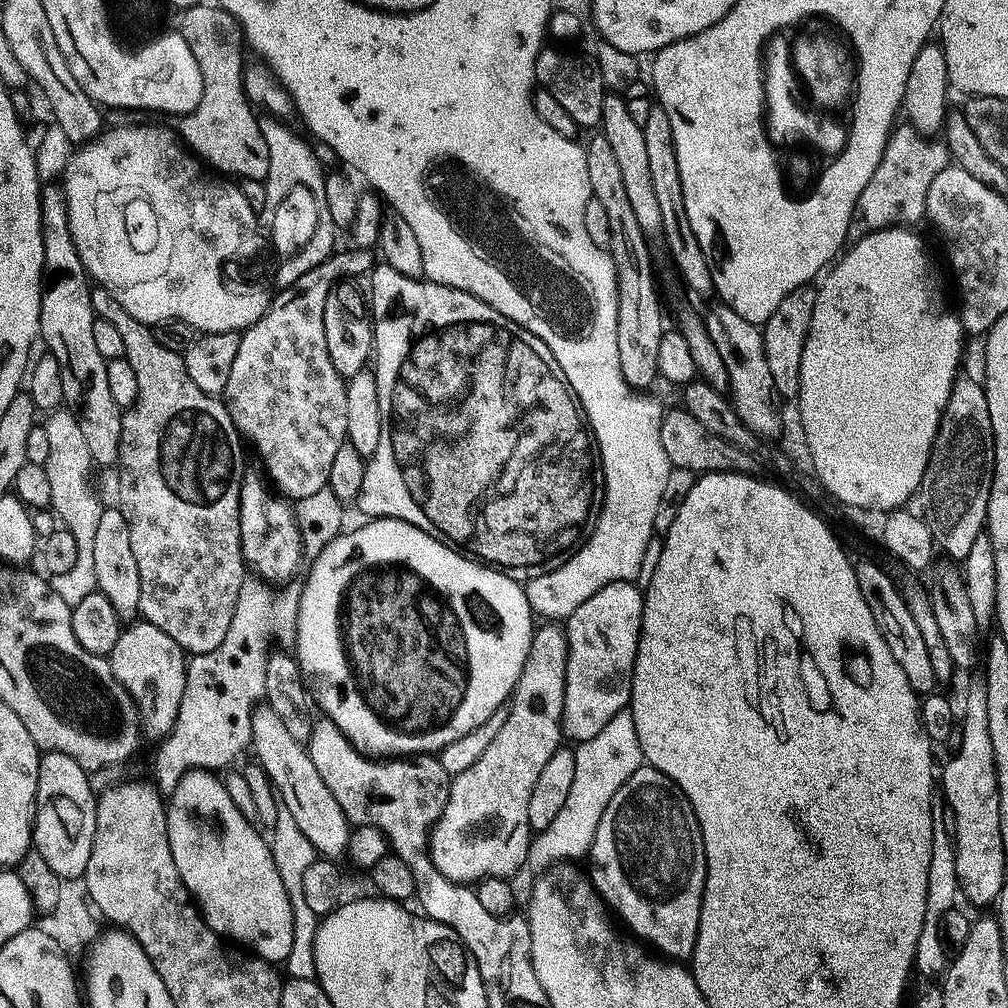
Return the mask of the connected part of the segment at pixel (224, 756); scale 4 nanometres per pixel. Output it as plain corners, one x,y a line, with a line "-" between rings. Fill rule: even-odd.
245,582
234,622
222,646
210,654
188,660
186,694
172,732
163,741
154,764
153,781
161,795
170,796
188,772
223,772
252,746
252,716
266,694
266,666
270,655
268,639
279,616
295,617
300,592
288,592
275,600
273,589
263,582

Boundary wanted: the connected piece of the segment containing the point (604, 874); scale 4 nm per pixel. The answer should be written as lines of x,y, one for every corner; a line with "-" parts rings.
645,766
638,769
634,778
630,778
630,782
614,794
614,802
610,802
606,814
602,814
602,826
598,826
598,834
594,838
591,860
591,882
618,917
619,923
637,941
643,942
661,957
672,962
691,961
698,942
706,874
710,866
706,862
706,846
696,811
684,791
656,768

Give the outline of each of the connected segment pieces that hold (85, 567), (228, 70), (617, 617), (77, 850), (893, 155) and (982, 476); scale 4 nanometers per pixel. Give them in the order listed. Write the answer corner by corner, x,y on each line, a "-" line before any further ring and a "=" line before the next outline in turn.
67,411
56,412
49,418
44,436
48,439
46,467
52,491
51,511
58,517
59,523
66,526
67,532
74,534
74,542
78,542
78,562
74,570
70,570
70,574
51,577
50,583
58,598
74,609
98,590
98,574
94,574
94,541
105,505
100,504
100,496
92,485
94,465
90,446
86,446
86,434
82,434
82,426
75,411
=
243,43
232,48
233,64
212,64
202,67
204,93
198,110
179,121
178,135
189,152
213,173
236,182
267,181
270,174
270,146
266,146
264,124
244,89
246,64
243,64
=
635,583
631,584
615,584
614,586
606,586
606,590
598,590
598,594
594,594
594,598
590,598
590,602
586,602
582,606
578,606
578,610
574,615
568,617
566,621
566,631
568,633
568,669
566,670
566,706
564,707
564,734
569,741
576,740
577,745
590,742
590,738
598,738
598,734
602,734
602,730
606,730
606,726
610,726
613,718
618,718
618,714
629,711
632,702
632,683
634,682
634,670
636,669
636,659
638,658
638,650
640,649
640,635
644,633
644,597
645,593
636,589
=
50,752
40,757
34,848
64,882
83,879
92,856
98,826
98,796
90,790
88,775
74,758
66,758
66,754
=
900,126
893,131
888,139
886,154
878,170
874,170
874,178
870,178
870,186
866,186
866,190
862,190
862,198
858,198
858,206
854,210
854,218
848,231
853,241
881,232
884,228
925,223
930,186
938,174
950,165
947,143
932,143
936,142
911,126
=
957,379
950,402
942,414
928,469
918,493
918,500
924,503
922,517
930,528
933,542
952,562
970,558
974,542
985,535
996,473
996,439
988,394
979,379
964,379

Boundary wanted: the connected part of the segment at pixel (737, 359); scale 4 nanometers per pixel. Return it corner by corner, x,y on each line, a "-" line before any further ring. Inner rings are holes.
723,302
717,303
712,313
707,313
706,323
710,338
714,338
714,346
718,346
718,354
722,354
726,362
732,383
730,396
738,418
742,418
745,426
761,441
778,439
784,432
784,416
780,413
782,401
776,393
774,377
770,374
770,362
766,362
763,331
757,325
746,322
746,318
734,314
734,310

